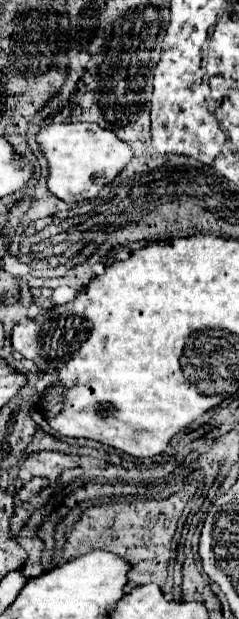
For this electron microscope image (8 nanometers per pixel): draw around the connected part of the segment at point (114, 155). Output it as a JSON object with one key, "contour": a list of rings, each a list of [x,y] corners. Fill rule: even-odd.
{"contour":[[[44,124],[36,134],[36,142],[48,162],[46,186],[50,194],[64,202],[98,196],[100,188],[110,184],[132,158],[132,148],[126,142],[96,124]]]}

